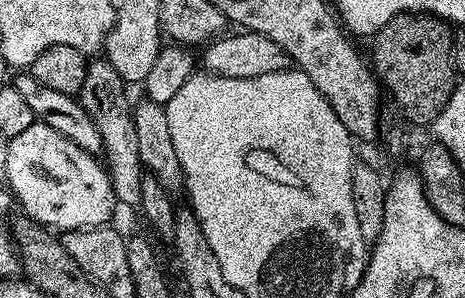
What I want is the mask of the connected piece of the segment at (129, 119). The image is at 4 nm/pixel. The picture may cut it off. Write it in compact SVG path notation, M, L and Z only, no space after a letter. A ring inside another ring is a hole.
M105 59L91 60L86 66L82 89L76 94L77 100L82 102L82 110L96 125L96 131L102 136L104 161L108 166L110 182L114 188L114 196L131 207L137 206L140 199L140 183L142 182L143 168L136 151L136 131L131 106L126 106L126 93L122 76L110 66Z

